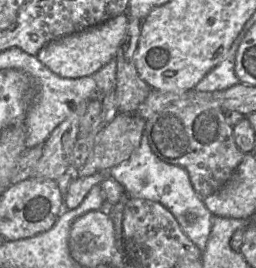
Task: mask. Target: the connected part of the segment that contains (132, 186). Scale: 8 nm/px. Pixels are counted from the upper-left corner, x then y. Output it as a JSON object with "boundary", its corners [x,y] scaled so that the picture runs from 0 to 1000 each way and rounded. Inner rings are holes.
{"boundary":[[[566,504],[555,507],[547,541],[523,560],[504,593],[430,627],[422,657],[488,701],[500,739],[570,743],[633,761],[672,795],[754,910],[785,940],[801,929],[824,866],[832,802],[801,769],[793,743],[762,716],[730,638],[715,623],[621,593],[598,571]],[[727,791],[762,799],[766,817],[754,832],[727,828],[719,813]]]}

